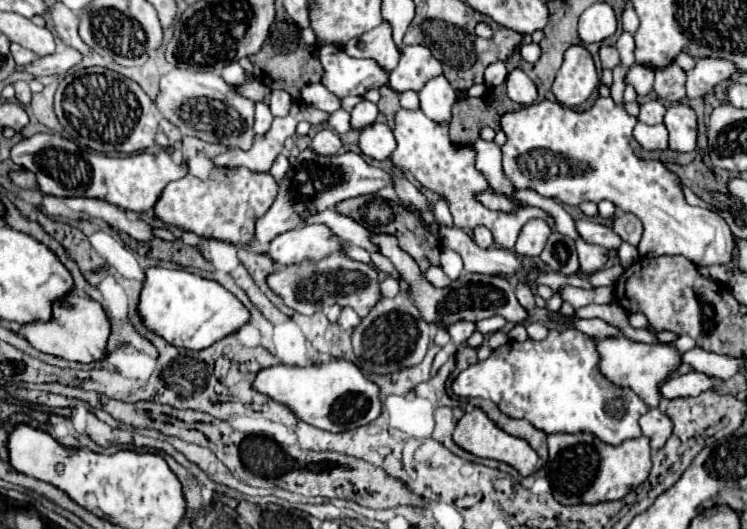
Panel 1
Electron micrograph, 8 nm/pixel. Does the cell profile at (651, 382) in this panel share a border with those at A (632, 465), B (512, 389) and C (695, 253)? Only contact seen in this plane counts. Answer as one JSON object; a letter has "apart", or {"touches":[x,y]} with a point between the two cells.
{"A":"apart","B":{"touches":[615,383]},"C":"apart"}

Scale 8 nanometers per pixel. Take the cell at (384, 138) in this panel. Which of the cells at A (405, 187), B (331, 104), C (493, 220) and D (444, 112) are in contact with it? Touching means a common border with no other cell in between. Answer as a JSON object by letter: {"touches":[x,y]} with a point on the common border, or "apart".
{"A":"apart","B":"apart","C":{"touches":[396,144]},"D":"apart"}

